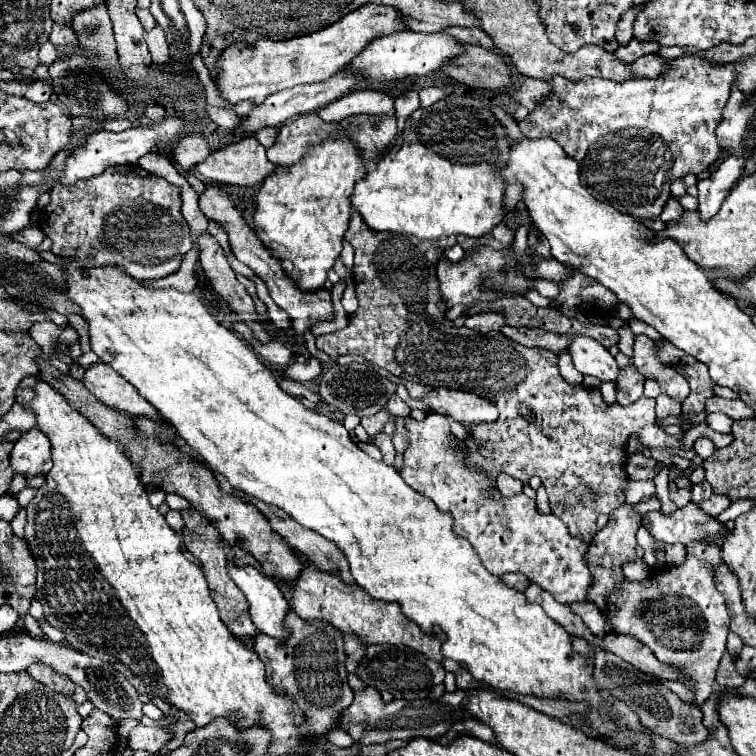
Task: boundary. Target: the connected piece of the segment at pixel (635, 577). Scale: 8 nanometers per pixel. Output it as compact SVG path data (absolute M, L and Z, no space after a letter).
M636 558L624 566L624 576L632 582L644 582L650 578L650 568L642 562L642 558Z

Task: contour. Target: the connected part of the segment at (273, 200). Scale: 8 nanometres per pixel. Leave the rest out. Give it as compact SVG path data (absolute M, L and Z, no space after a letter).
M328 140L322 142L318 150L310 150L306 158L298 160L294 166L278 168L274 174L270 174L258 196L256 196L256 212L254 212L254 232L264 244L264 248L282 262L284 274L304 292L320 290L324 288L326 274L332 268L334 260L342 252L342 238L348 230L350 220L350 194L358 180L362 180L366 174L364 162L358 154L358 148L352 142L346 140Z

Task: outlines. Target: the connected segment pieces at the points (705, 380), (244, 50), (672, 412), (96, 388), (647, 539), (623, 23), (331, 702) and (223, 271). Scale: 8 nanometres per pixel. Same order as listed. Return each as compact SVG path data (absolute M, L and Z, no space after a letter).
M658 344L658 352L662 362L666 362L668 366L674 366L690 384L690 398L686 398L686 402L682 402L682 430L690 430L694 428L694 418L702 412L702 406L708 398L714 396L712 390L712 378L708 374L708 366L698 362L696 358L690 358L688 354L684 354L682 350L678 350L672 344Z
M364 4L340 18L338 22L306 36L296 36L282 42L262 40L254 46L234 44L226 48L226 70L216 78L216 86L230 104L236 104L240 100L252 100L256 104L262 104L270 94L278 90L330 78L334 72L350 64L374 38L382 38L404 28L406 20L398 8Z
M660 394L656 398L656 416L658 418L668 418L668 416L678 416L680 414L680 404L674 402L670 396Z
M104 362L88 366L82 384L100 402L118 412L128 412L130 416L140 414L140 416L158 418L158 410L154 410L154 406L150 406L150 402L146 402L146 398L142 398L138 390L134 390L134 386L130 386L112 366L106 366Z
M640 526L638 532L636 532L636 538L638 538L638 544L644 548L644 561L648 566L652 566L652 564L656 562L656 558L654 558L654 550L656 550L656 548L654 548L654 542L652 542L650 532L648 532L644 526Z
M634 6L634 8L628 10L628 12L620 18L620 22L618 22L618 42L620 42L622 46L626 46L626 44L632 40L632 22L634 22L634 16L636 16L638 10L640 10L640 6Z
M294 610L286 616L286 628L290 630L288 638L274 638L260 632L254 640L254 650L266 666L268 684L278 692L278 696L284 694L300 706L300 712L304 714L304 722L298 726L300 734L318 740L336 726L342 710L346 710L354 698L346 680L344 634L324 620L306 622Z
M204 232L198 238L198 250L200 250L202 272L208 278L212 290L228 304L228 308L240 318L240 322L244 322L252 330L254 340L270 342L270 334L266 326L256 318L252 296L238 282L220 244L208 232Z

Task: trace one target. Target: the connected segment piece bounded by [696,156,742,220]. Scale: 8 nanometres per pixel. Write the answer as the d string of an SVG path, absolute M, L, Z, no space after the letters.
M726 156L720 166L704 180L700 180L698 186L698 214L702 220L710 220L726 200L728 190L734 186L734 182L742 174L742 158Z

